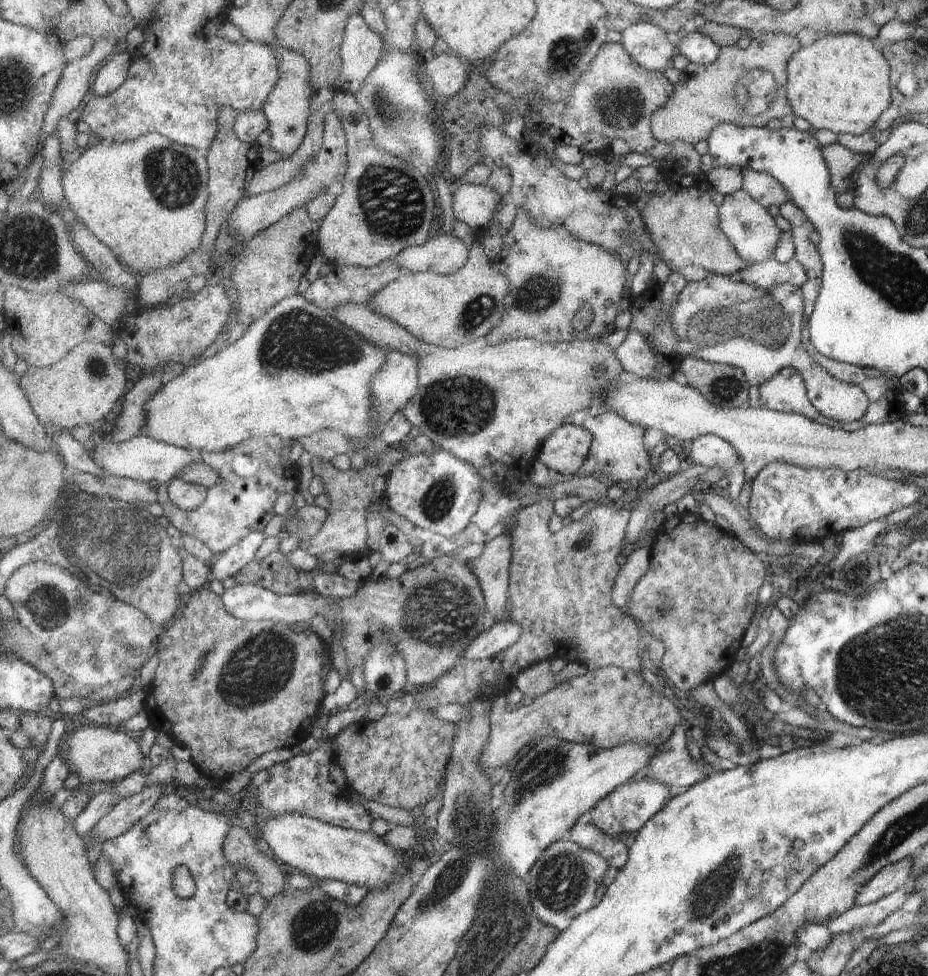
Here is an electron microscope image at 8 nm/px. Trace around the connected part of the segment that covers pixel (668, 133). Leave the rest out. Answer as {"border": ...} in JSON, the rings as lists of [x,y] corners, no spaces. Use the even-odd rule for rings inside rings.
{"border":[[[754,33],[751,34],[749,46],[741,49],[737,45],[720,47],[717,58],[711,64],[696,65],[689,63],[680,74],[675,84],[673,96],[663,108],[653,114],[651,126],[654,135],[659,142],[665,144],[674,142],[686,142],[696,144],[705,140],[709,132],[723,122],[735,124],[739,128],[745,126],[763,127],[769,120],[780,120],[783,116],[791,116],[792,110],[786,98],[785,68],[789,57],[800,49],[795,37],[784,34]],[[753,69],[763,69],[772,74],[776,84],[776,95],[769,108],[757,116],[749,116],[739,108],[735,100],[735,84],[743,72]]]}

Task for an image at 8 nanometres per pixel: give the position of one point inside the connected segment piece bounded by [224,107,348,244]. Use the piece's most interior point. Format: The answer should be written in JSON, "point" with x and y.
{"point":[257,213]}

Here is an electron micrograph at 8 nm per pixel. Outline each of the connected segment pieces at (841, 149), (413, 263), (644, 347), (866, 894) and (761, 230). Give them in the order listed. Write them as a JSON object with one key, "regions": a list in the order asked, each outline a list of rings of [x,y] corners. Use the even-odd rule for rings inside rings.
{"regions":[[[[835,142],[821,147],[821,156],[829,170],[829,186],[834,194],[845,192],[851,188],[854,173],[871,158],[871,154],[855,154],[841,144]]],[[[443,233],[429,239],[421,246],[411,246],[403,250],[395,261],[402,269],[420,272],[434,272],[449,275],[461,270],[467,264],[469,251],[467,244],[453,235]]],[[[627,330],[626,339],[619,347],[613,349],[625,371],[641,378],[659,380],[659,360],[652,354],[652,348],[647,338],[637,330]]],[[[905,858],[901,862],[884,866],[869,882],[857,888],[853,904],[868,905],[901,888],[909,880],[911,862],[912,858]]],[[[742,188],[722,198],[718,206],[719,228],[726,233],[727,240],[734,245],[737,256],[748,265],[766,261],[772,256],[777,240],[781,236],[781,230],[777,228],[774,218]]]]}

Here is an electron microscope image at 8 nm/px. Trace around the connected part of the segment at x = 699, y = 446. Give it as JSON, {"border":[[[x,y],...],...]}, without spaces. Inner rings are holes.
{"border":[[[703,435],[691,441],[690,459],[692,463],[705,468],[721,468],[729,481],[728,488],[736,498],[744,483],[744,466],[735,450],[715,435]]]}

